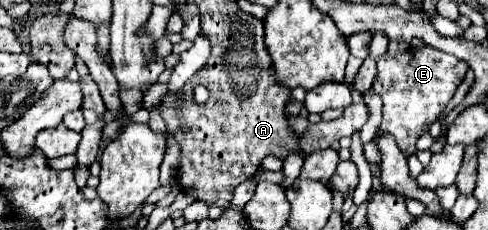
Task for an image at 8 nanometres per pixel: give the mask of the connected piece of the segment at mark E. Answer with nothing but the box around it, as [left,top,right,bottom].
[373,45,467,155]

